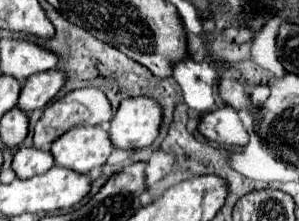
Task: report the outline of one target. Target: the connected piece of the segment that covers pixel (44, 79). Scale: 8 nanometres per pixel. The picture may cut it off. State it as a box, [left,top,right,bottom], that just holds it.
[16,71,64,113]

